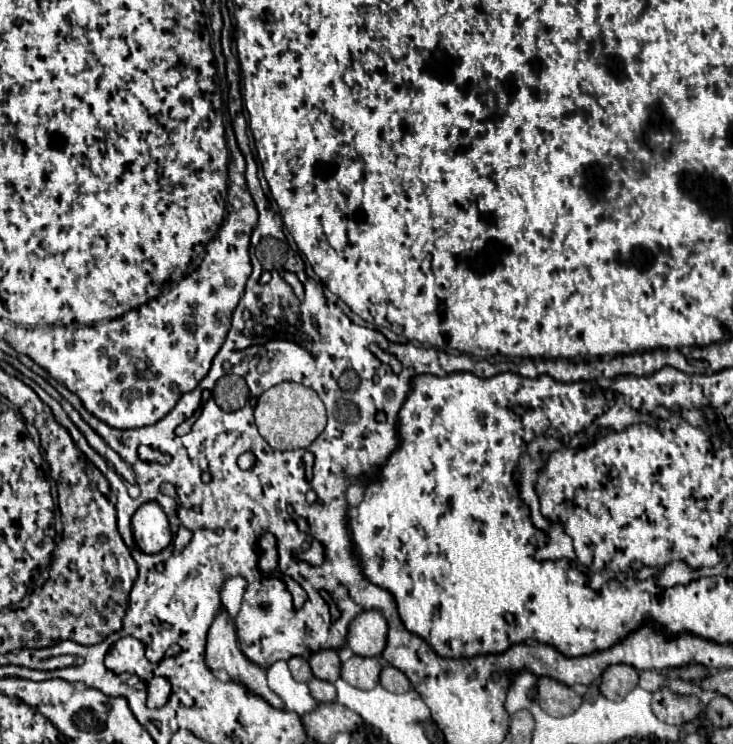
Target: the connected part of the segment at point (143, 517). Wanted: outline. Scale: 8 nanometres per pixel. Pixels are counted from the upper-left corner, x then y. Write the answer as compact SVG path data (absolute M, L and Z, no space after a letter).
M146 502L136 510L132 516L132 532L138 548L148 554L164 550L172 540L168 518L158 502Z

